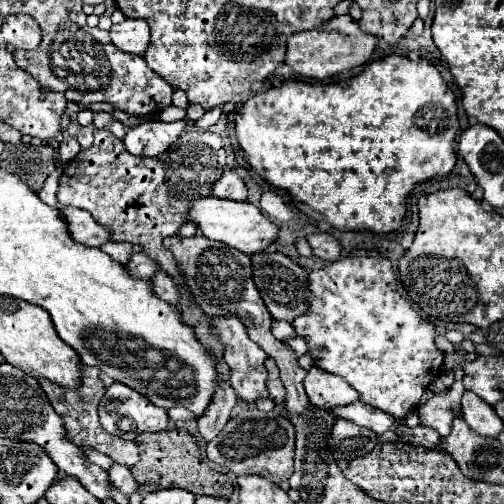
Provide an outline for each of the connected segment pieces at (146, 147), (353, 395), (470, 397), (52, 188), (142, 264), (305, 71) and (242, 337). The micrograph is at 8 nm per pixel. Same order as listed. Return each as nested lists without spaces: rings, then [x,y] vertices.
[[[149,120],[137,126],[131,126],[125,136],[125,148],[137,156],[159,156],[165,152],[183,132],[185,122],[161,122]]]
[[[317,366],[309,370],[307,378],[303,380],[303,386],[313,406],[337,408],[359,400],[355,388],[351,388],[345,380],[341,380],[339,376],[333,376],[331,372],[321,372],[321,368]]]
[[[467,390],[463,392],[461,410],[463,410],[463,420],[481,436],[497,438],[503,432],[503,420],[497,416],[493,406],[485,404],[473,392]]]
[[[55,170],[43,184],[43,188],[37,192],[41,196],[41,200],[53,208],[59,208],[59,200],[57,200],[57,188],[59,188],[59,170]]]
[[[137,252],[137,254],[131,256],[131,260],[127,264],[127,270],[133,276],[139,276],[139,278],[149,280],[159,268],[157,268],[157,264],[153,264],[153,260],[149,260],[149,256],[145,256],[145,252]]]
[[[349,14],[333,16],[321,28],[305,30],[289,36],[285,62],[301,76],[307,76],[313,80],[325,80],[337,72],[365,64],[375,50],[375,42],[377,42],[377,36],[369,36],[367,32],[363,32]]]
[[[211,316],[211,334],[219,338],[219,342],[223,344],[223,358],[227,362],[227,366],[231,368],[231,388],[237,392],[239,398],[243,398],[245,402],[255,402],[259,398],[267,398],[269,390],[267,390],[267,370],[265,370],[265,360],[267,354],[249,338],[249,334],[245,332],[243,320],[237,320],[237,316]]]

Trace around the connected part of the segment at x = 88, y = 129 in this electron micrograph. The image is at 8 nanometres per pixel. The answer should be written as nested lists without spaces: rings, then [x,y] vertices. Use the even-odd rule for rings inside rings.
[[[89,124],[89,126],[85,126],[85,128],[77,134],[77,140],[79,140],[81,148],[91,148],[91,146],[93,146],[93,130],[95,130],[95,126]]]

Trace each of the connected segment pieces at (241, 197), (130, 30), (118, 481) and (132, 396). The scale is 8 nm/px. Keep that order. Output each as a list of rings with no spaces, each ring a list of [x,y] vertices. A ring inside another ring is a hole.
[[[225,172],[213,186],[213,196],[217,198],[227,198],[227,200],[235,200],[235,202],[245,202],[247,200],[247,186],[245,182],[233,174],[233,172]]]
[[[125,20],[121,24],[111,26],[113,44],[129,54],[143,56],[149,46],[149,24],[147,20]]]
[[[113,462],[113,468],[109,468],[107,474],[109,474],[111,482],[113,482],[113,484],[123,492],[123,494],[131,494],[131,492],[137,490],[137,482],[133,480],[129,468],[123,468],[121,464]]]
[[[113,382],[107,388],[107,392],[99,404],[99,418],[101,418],[103,428],[109,434],[121,436],[125,440],[135,440],[135,436],[139,432],[145,432],[145,430],[147,432],[159,432],[159,430],[169,428],[169,418],[167,418],[167,412],[163,408],[157,408],[155,404],[145,400],[145,396],[141,396],[139,392],[133,392],[129,386],[125,386],[121,382]]]

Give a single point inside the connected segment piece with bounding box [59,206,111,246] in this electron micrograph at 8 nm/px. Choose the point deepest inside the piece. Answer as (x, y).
(85, 230)

